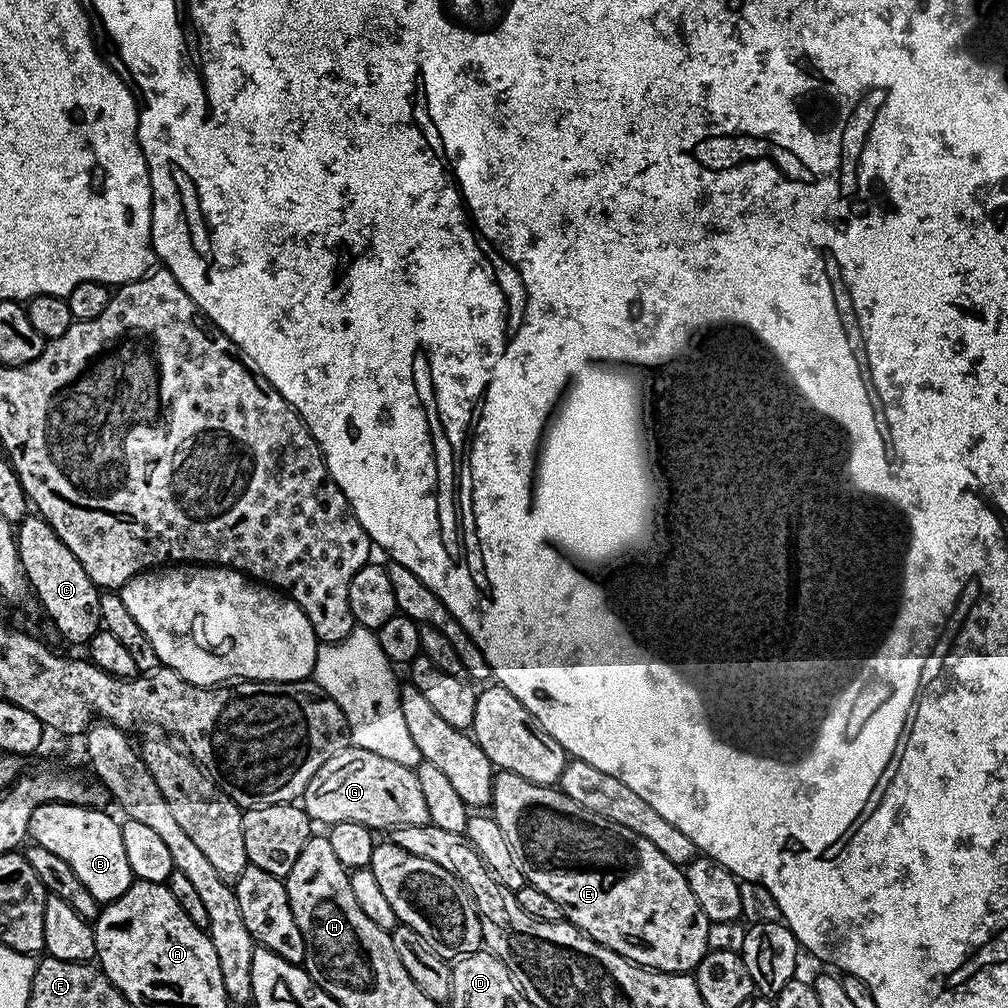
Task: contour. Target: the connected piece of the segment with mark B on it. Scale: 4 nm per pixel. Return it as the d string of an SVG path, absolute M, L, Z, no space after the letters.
M40 804L34 814L30 814L28 819L28 835L38 846L50 850L50 854L58 854L74 874L78 874L78 879L82 881L82 886L94 894L94 898L101 902L116 900L134 882L130 862L126 862L126 846L122 846L122 830L118 820L112 816L107 816L107 811L99 808L83 808L77 804Z

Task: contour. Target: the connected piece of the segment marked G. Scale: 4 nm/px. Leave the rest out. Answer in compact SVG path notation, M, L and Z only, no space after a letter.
M349 746L334 758L329 758L322 770L310 778L302 797L304 813L317 825L331 826L338 822L358 822L373 830L422 826L430 821L430 810L426 810L426 798L418 783L415 768L401 766L374 754L374 750L362 750Z

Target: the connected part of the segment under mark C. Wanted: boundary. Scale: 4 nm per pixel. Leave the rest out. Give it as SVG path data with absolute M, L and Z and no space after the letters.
M29 514L20 521L14 532L18 554L26 570L26 578L32 583L39 607L52 619L54 627L64 640L72 644L87 645L93 634L101 631L102 621L98 602L101 589L82 570L82 562L70 554L70 546L54 534L52 527L39 514Z

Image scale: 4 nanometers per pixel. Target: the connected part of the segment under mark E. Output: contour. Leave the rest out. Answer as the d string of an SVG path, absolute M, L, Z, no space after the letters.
M497 771L492 777L492 802L490 805L490 814L502 826L502 834L506 834L506 842L510 842L510 850L514 850L514 858L522 870L527 883L538 886L538 890L558 902L564 911L564 920L574 925L590 937L591 940L597 940L602 946L614 950L620 956L631 960L634 964L639 964L645 968L650 968L658 972L683 972L691 973L702 962L702 958L710 951L708 944L708 928L710 922L706 914L702 914L702 906L698 906L698 898L690 890L690 886L684 877L684 868L679 864L670 862L654 842L642 838L642 834L634 834L634 830L626 830L626 826L618 826L618 822L610 822L574 802L565 792L561 792L559 787L549 786L547 784L535 784L526 782L526 778L518 778L518 774Z

